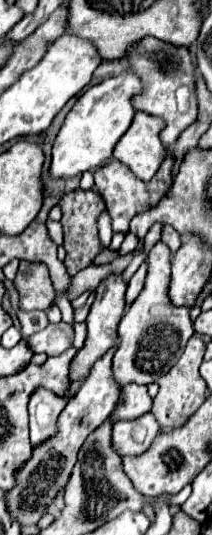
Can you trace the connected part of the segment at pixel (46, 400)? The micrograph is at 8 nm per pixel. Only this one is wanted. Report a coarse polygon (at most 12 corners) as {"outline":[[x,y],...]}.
{"outline":[[50,390],[30,396],[30,442],[44,442],[56,432],[56,418],[66,400]]}

